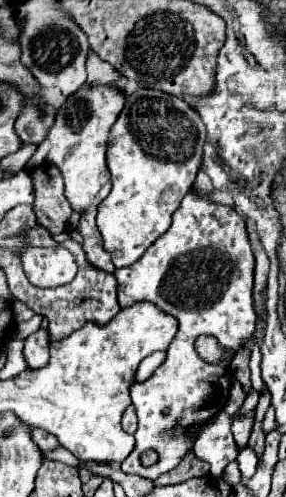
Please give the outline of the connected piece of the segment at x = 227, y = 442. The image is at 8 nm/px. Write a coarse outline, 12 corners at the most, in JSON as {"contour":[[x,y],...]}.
{"contour":[[221,411],[197,437],[193,453],[211,475],[237,459],[231,417]]}

